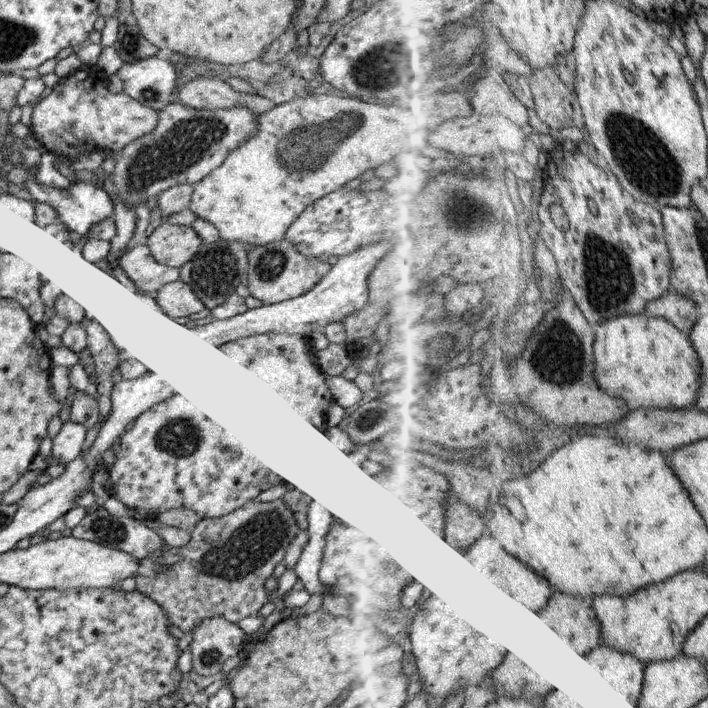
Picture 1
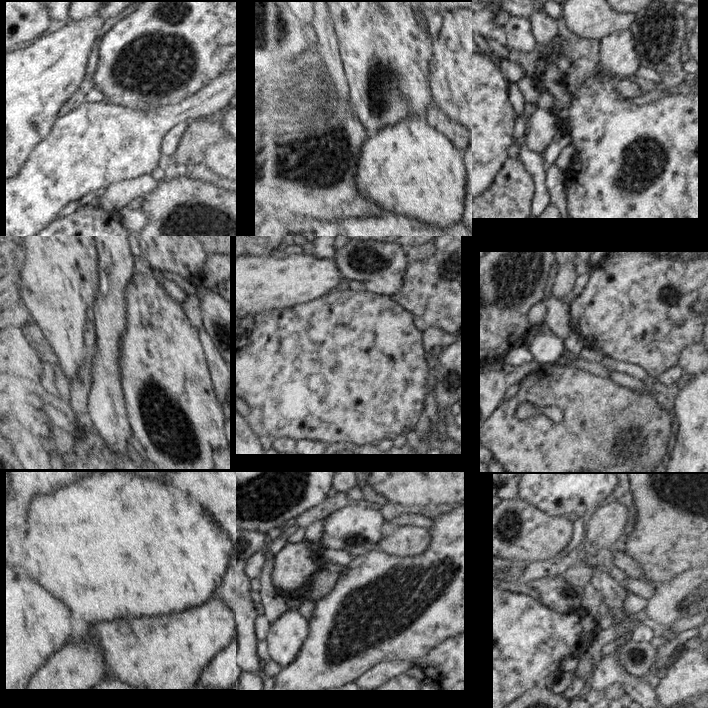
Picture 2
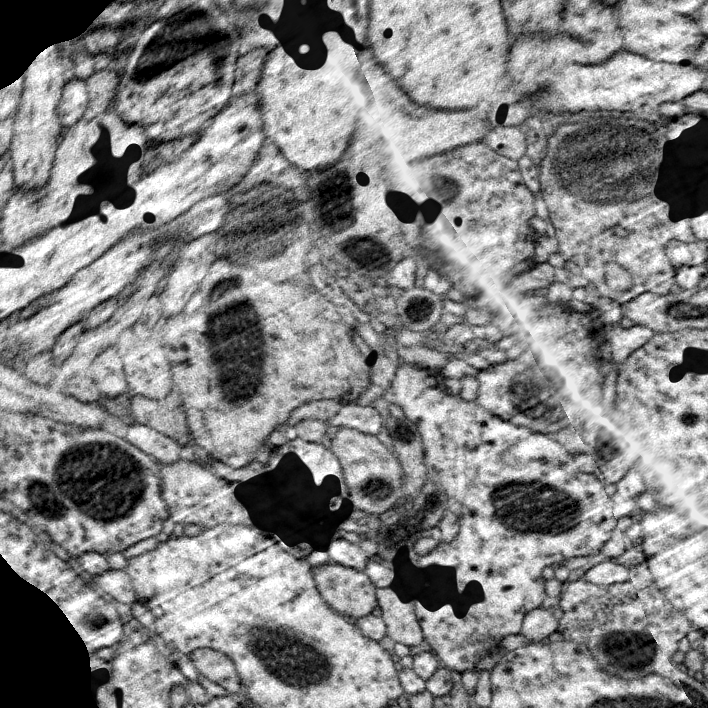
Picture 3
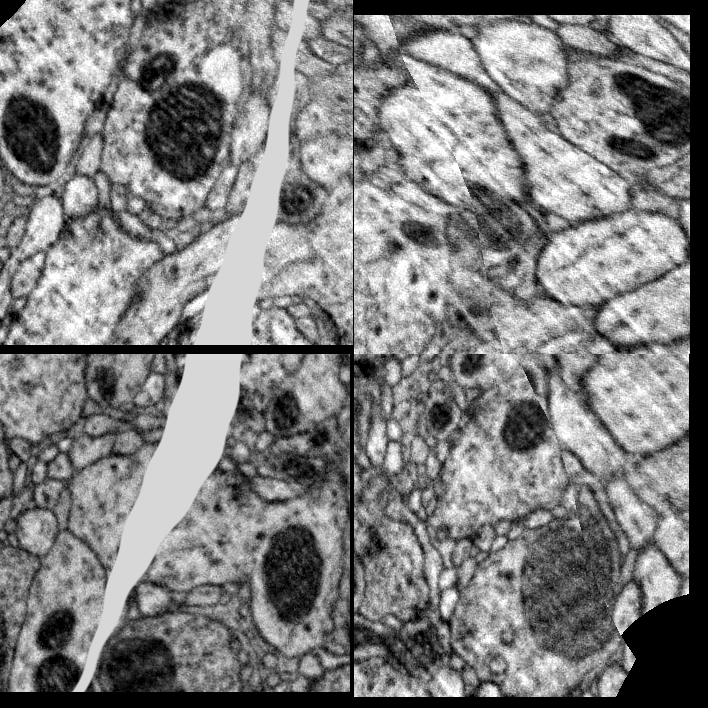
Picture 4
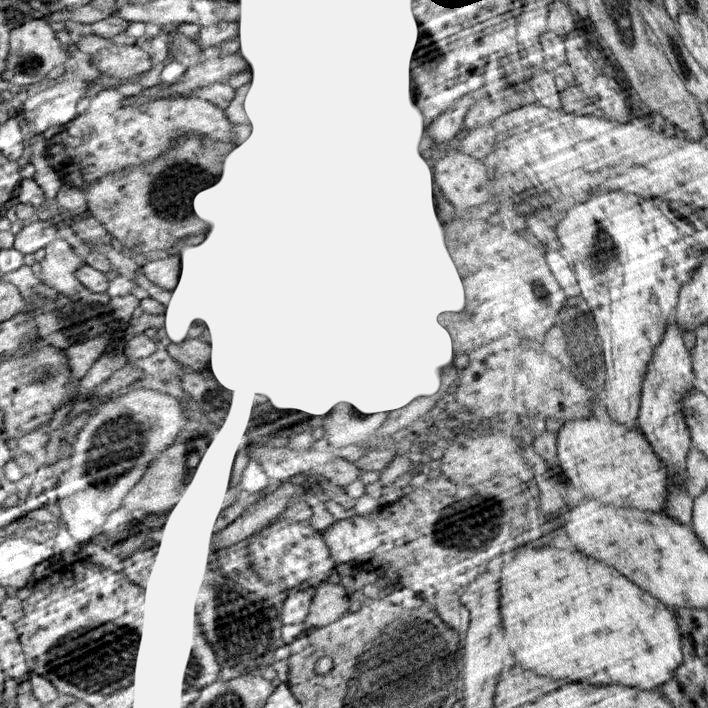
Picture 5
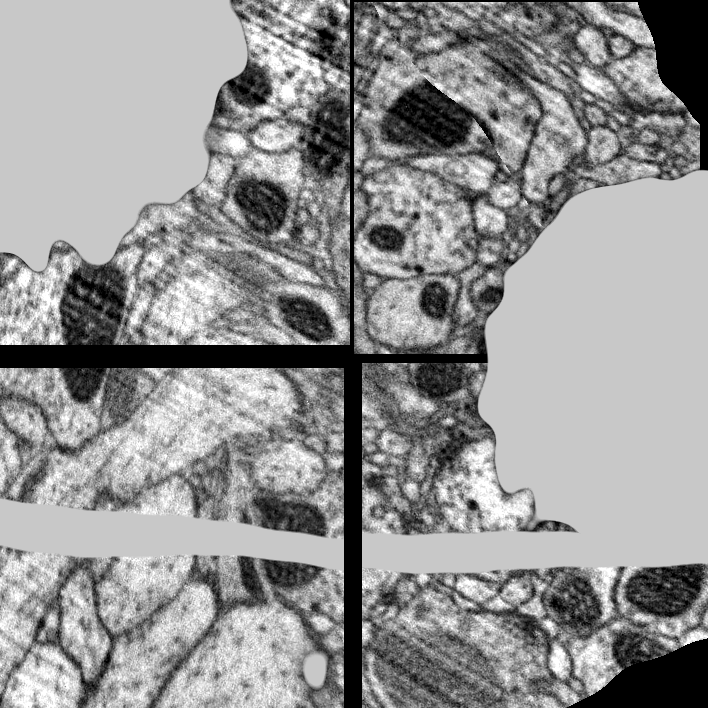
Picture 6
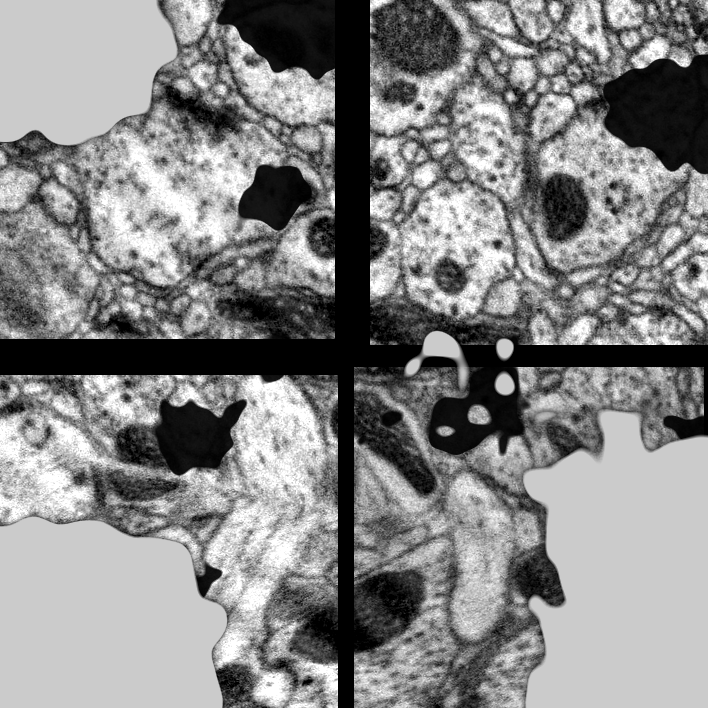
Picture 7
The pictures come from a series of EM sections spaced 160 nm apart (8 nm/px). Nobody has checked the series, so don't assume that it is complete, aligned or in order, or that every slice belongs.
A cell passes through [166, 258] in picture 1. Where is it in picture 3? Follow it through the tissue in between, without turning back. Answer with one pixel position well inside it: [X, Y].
[351, 593]

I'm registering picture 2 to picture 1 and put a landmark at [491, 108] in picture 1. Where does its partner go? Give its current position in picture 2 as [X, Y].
[5, 361]

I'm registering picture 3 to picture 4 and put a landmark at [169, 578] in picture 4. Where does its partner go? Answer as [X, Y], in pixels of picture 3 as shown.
[534, 622]

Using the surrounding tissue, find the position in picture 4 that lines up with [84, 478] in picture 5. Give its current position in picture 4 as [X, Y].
[288, 621]

